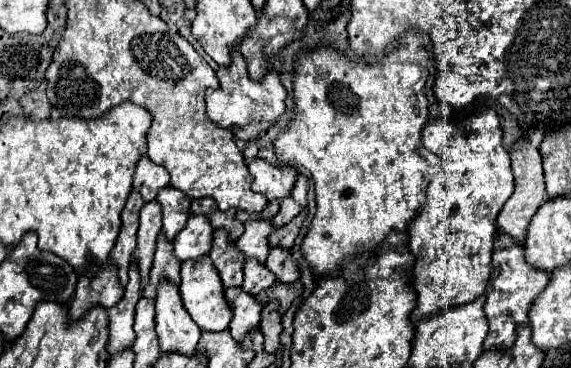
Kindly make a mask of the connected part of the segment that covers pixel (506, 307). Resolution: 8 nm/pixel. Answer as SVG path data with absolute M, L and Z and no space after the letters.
M497 231L495 245L493 245L493 273L489 279L489 285L485 289L485 313L489 319L489 335L485 339L485 349L493 347L511 347L511 343L517 337L517 327L527 325L527 311L533 299L545 289L549 283L549 273L543 273L543 269L531 269L527 261L523 261L523 245L515 245L511 237L503 237L503 233Z

